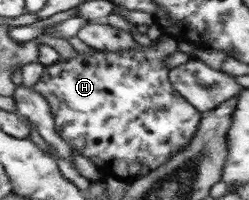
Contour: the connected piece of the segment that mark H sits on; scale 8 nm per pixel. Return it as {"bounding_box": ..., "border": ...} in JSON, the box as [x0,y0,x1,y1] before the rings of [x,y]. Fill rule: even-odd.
{"bounding_box":[33,37,202,182],"border":[[[162,37],[153,47],[130,50],[132,54],[100,51],[80,54],[69,60],[60,58],[44,69],[40,80],[33,86],[50,101],[56,115],[57,131],[73,148],[87,157],[107,175],[115,174],[133,182],[150,176],[168,164],[176,155],[189,147],[198,134],[202,112],[177,89],[171,80],[171,69],[166,58],[178,52],[175,38]]]}

